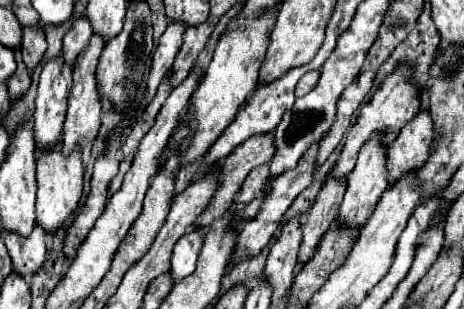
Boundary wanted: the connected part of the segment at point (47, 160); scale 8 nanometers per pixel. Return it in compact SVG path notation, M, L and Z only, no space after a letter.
M57 142L57 148L49 148L49 154L37 152L37 224L43 226L45 232L53 234L77 210L83 192L83 172L81 152L71 152L65 156L61 152L61 142Z

